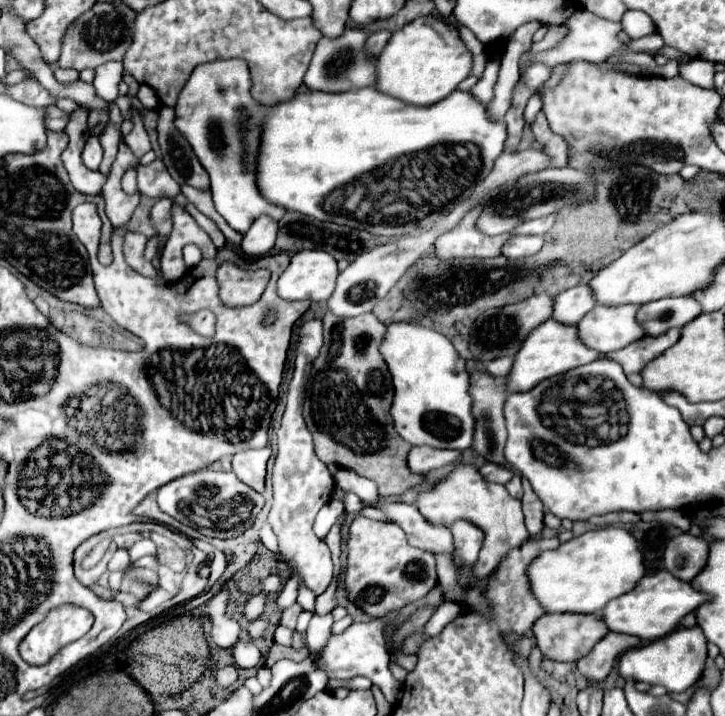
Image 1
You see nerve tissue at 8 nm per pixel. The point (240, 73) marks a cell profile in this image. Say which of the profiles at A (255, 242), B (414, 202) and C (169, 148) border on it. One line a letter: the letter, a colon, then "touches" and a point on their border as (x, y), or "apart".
A: touches (257, 218)
B: touches (255, 170)
C: touches (192, 149)

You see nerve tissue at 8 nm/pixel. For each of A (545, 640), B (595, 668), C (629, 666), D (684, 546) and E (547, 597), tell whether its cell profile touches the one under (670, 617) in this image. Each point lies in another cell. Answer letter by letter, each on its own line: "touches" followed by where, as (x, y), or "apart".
A: touches (604, 623)
B: touches (628, 634)
C: touches (661, 636)
D: touches (674, 575)
E: touches (623, 594)

